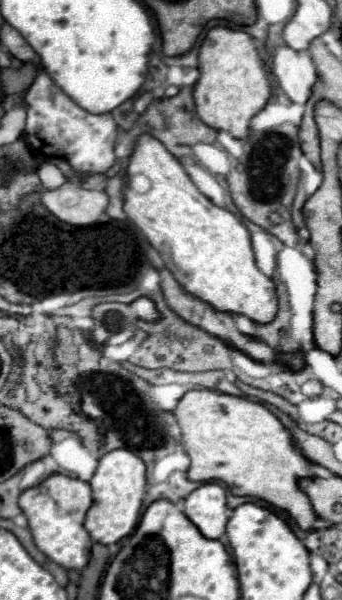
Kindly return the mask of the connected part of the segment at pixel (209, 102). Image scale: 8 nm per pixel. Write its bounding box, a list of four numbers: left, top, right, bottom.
[195,26,271,140]

